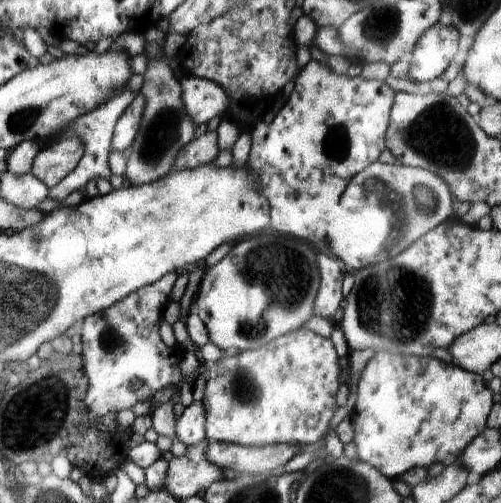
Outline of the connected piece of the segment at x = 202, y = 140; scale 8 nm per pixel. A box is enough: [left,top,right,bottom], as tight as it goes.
[172,131,219,172]

